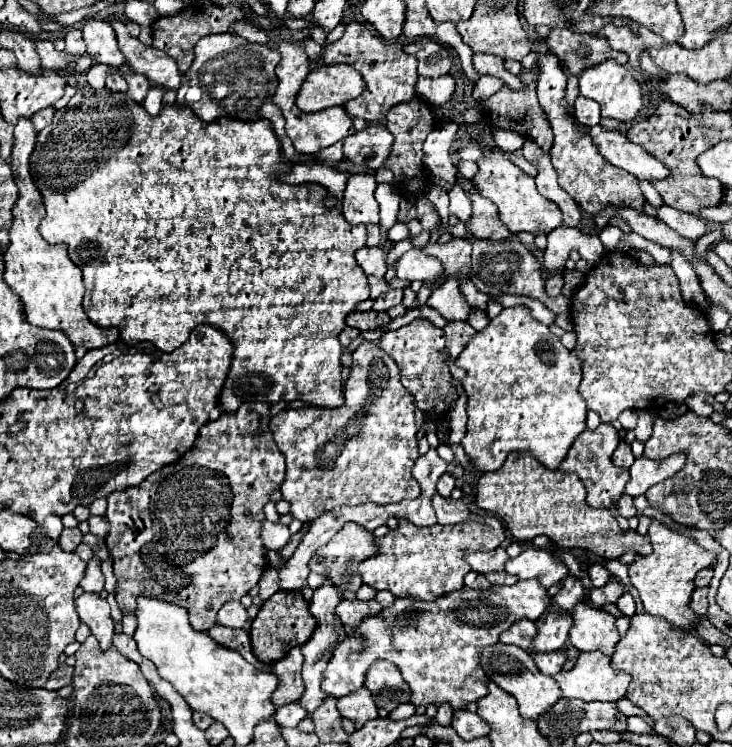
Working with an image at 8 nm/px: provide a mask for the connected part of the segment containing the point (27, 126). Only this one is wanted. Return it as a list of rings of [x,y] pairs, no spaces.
[[[28,118],[18,120],[14,138],[16,138],[16,144],[12,150],[10,166],[14,172],[16,186],[20,190],[20,198],[12,210],[14,222],[10,228],[10,246],[4,252],[4,266],[6,266],[4,280],[24,304],[24,312],[30,324],[48,328],[48,330],[62,330],[74,346],[82,346],[86,350],[114,344],[118,340],[118,330],[96,326],[94,322],[90,322],[90,318],[82,308],[82,298],[84,298],[82,270],[68,258],[66,246],[62,244],[52,246],[38,232],[38,224],[44,218],[44,204],[28,170],[28,158],[36,142],[36,132]]]

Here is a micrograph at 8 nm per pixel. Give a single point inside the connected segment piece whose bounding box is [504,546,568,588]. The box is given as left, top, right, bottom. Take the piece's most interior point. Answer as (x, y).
(534, 562)

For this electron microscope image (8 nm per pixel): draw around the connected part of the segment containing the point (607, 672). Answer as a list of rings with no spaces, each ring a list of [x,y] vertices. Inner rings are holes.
[[[580,652],[570,672],[552,676],[566,698],[580,698],[586,702],[616,702],[624,698],[630,684],[626,672],[610,666],[610,658],[602,652]]]

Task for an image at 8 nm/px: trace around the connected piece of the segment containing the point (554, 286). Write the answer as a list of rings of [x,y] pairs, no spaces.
[[[550,274],[548,276],[548,280],[546,280],[546,290],[548,290],[548,294],[550,296],[558,296],[560,292],[562,292],[562,284],[564,284],[564,278],[562,278],[562,274]]]

